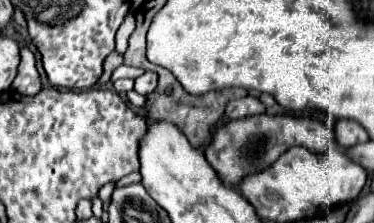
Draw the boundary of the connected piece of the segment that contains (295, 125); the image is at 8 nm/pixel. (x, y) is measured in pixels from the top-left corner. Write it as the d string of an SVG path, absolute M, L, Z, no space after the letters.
M258 114L248 116L244 120L230 120L228 124L220 126L212 136L212 142L204 150L206 160L218 172L224 184L232 186L242 180L246 174L260 172L268 164L272 164L280 154L284 154L292 146L306 146L312 152L324 152L336 146L336 134L330 126L320 120L302 118L302 116L270 116Z

